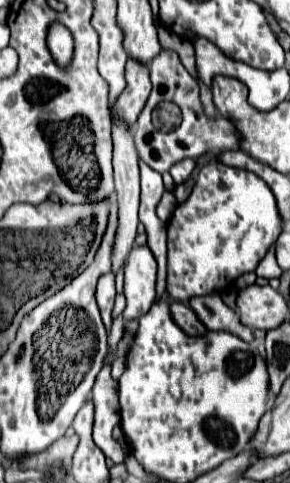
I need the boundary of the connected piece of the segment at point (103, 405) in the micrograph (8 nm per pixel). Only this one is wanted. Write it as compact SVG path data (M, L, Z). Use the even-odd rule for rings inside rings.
M126 333L118 341L116 349L108 351L108 355L104 359L104 367L98 373L94 389L92 389L92 399L94 399L94 441L104 451L104 455L108 459L112 459L114 463L124 461L124 451L112 439L112 429L120 423L120 405L118 405L116 381L112 379L110 371L112 371L112 363L118 357L126 357L128 349L130 349L130 333Z

